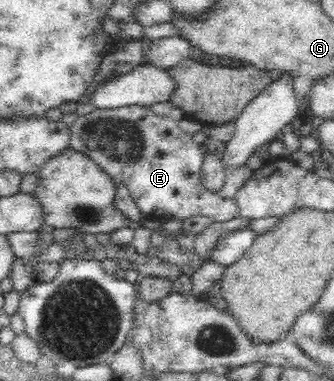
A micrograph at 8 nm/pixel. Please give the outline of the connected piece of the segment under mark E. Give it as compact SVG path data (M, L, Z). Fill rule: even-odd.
M138 104L117 108L95 108L88 115L77 117L71 126L71 149L90 157L98 166L110 173L117 184L125 184L142 217L155 220L183 220L196 215L212 217L215 222L228 221L239 216L238 201L223 199L203 187L201 168L204 164L206 146L196 144L192 135L184 133L179 121L158 116L148 106Z

